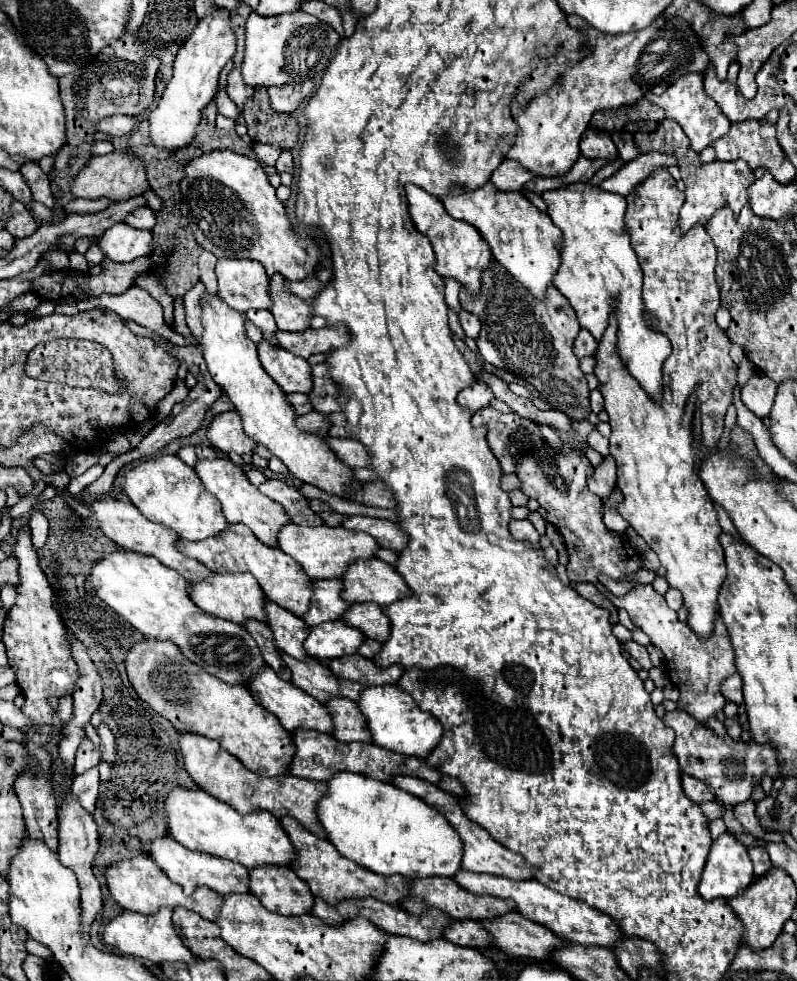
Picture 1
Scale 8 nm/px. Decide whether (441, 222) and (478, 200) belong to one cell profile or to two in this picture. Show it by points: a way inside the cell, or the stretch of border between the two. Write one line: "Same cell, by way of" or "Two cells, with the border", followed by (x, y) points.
Two cells, with the border (442, 201), (446, 212), (452, 218), (463, 220), (478, 230), (481, 237), (487, 242), (493, 259)

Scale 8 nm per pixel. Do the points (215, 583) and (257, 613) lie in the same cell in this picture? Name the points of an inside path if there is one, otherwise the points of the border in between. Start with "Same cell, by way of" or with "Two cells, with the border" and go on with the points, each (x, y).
Same cell, by way of (254, 606)

